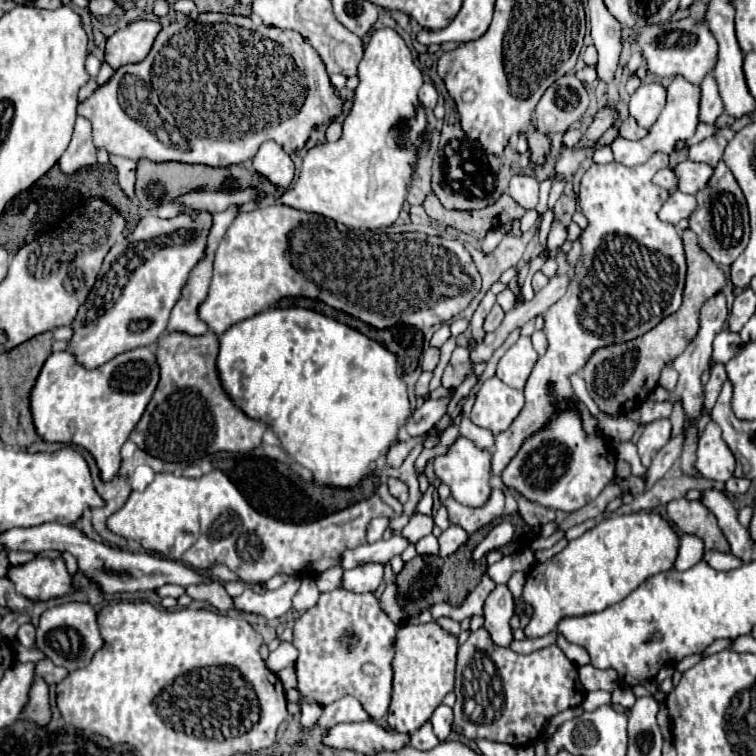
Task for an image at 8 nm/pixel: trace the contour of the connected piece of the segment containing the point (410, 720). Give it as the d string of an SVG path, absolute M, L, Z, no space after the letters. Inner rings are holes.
M402 623L396 631L394 643L394 691L388 711L388 727L398 733L414 733L422 727L442 703L446 693L454 689L458 639L432 623Z

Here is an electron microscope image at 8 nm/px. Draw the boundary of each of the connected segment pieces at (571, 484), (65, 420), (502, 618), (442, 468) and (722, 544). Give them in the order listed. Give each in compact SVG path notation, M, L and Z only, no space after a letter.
M570 403L560 407L554 419L550 419L542 431L536 431L530 435L530 439L526 439L526 443L522 443L520 451L502 471L502 481L530 501L570 513L600 495L600 491L616 477L614 465L616 461L612 445L602 437L600 431L594 435L586 433L582 413Z
M140 347L116 355L102 367L90 371L80 367L68 351L52 353L42 365L42 371L38 373L34 391L30 391L30 413L34 419L36 433L38 437L42 437L42 441L50 443L58 441L58 443L72 443L84 447L94 457L102 481L110 481L120 469L120 449L126 443L130 431L136 427L138 419L142 417L156 385L158 385L158 363L150 347Z
M496 585L496 589L484 601L484 629L496 645L508 647L512 643L510 619L514 615L514 599L506 585Z
M458 437L458 441L450 447L448 455L442 455L442 457L434 459L434 471L436 471L436 477L450 487L452 497L458 503L468 505L468 507L486 505L486 501L490 497L490 491L492 491L490 489L490 477L492 477L490 451L482 451L470 439Z
M676 499L668 503L668 517L674 521L674 525L688 535L696 535L704 541L704 549L716 549L722 553L728 553L728 541L722 535L714 515L702 505L702 501L688 501L688 499Z

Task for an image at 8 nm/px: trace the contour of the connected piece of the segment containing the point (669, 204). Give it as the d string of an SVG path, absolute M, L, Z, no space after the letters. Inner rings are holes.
M674 191L674 193L668 195L666 203L658 211L658 217L662 221L666 221L666 223L676 225L680 219L688 219L694 209L696 209L694 195L688 195L688 193L682 193L682 191Z

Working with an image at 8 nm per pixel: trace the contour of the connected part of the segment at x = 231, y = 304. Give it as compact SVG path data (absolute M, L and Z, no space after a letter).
M274 203L240 213L228 227L216 251L210 291L202 307L198 307L198 317L208 325L210 331L222 335L234 323L260 313L264 307L276 303L282 297L310 297L320 299L334 309L346 311L376 329L386 329L398 323L428 329L432 325L450 321L460 311L464 311L478 289L480 275L470 253L458 241L430 237L424 233L364 233L344 225L338 227L338 223L322 215L304 213L288 205Z

